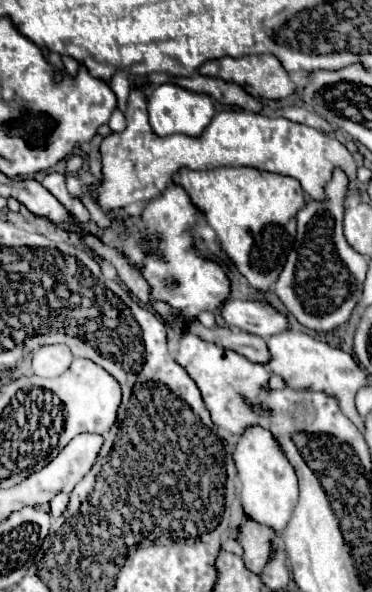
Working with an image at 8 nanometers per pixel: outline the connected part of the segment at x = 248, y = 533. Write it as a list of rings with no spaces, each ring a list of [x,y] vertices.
[[[244,515],[244,523],[238,531],[238,543],[244,549],[244,565],[260,575],[266,561],[270,559],[272,545],[274,545],[274,529],[266,529],[266,525],[258,525],[256,521],[250,521],[250,517]]]

